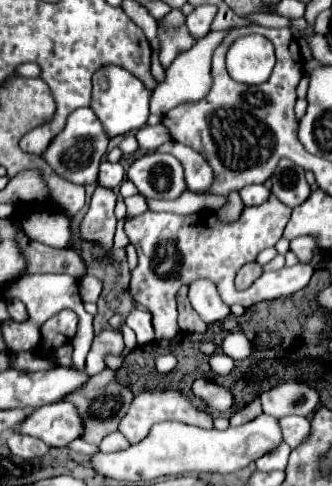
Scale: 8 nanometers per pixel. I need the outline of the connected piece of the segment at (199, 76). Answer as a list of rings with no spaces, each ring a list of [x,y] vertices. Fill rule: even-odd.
[[[214,31],[210,35],[206,35],[204,39],[200,39],[190,51],[178,55],[174,59],[174,63],[166,69],[166,79],[162,85],[158,85],[152,91],[150,97],[150,113],[154,115],[164,115],[166,111],[174,109],[176,105],[184,105],[184,103],[196,103],[200,99],[204,99],[212,87],[212,73],[210,73],[210,57],[216,49],[216,45],[222,41],[222,37],[226,35],[226,31]]]

